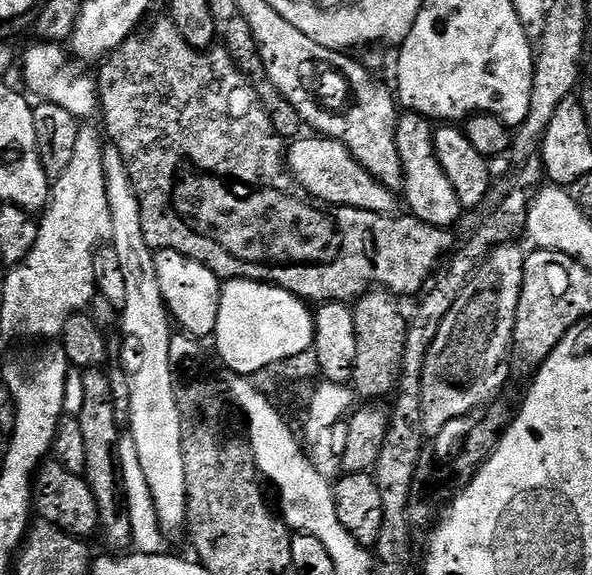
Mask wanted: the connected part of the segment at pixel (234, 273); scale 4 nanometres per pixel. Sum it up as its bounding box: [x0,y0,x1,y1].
[95,18,454,305]

